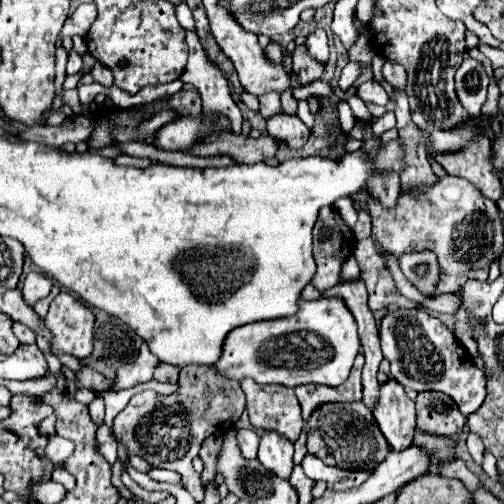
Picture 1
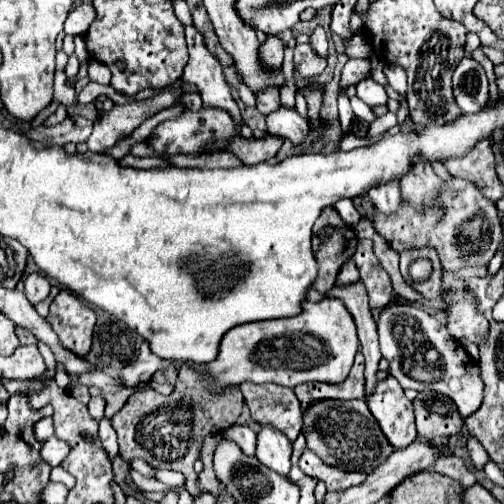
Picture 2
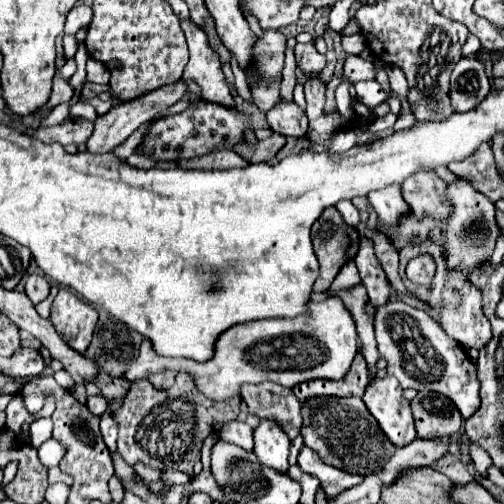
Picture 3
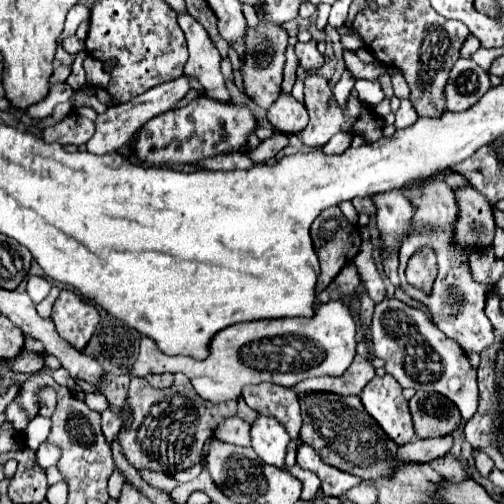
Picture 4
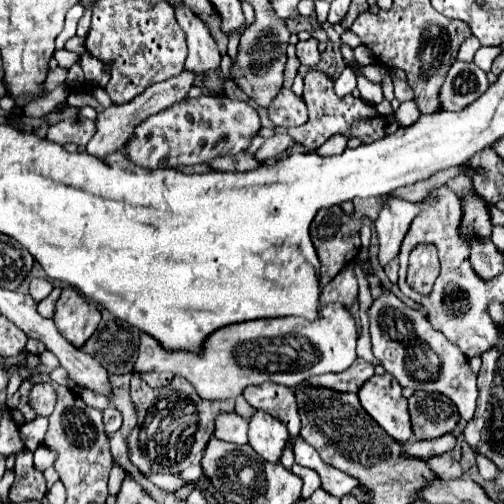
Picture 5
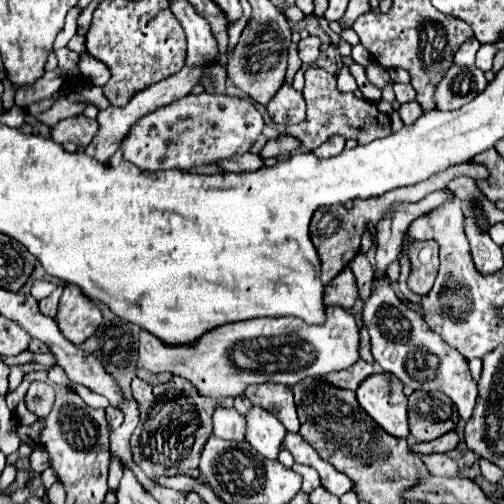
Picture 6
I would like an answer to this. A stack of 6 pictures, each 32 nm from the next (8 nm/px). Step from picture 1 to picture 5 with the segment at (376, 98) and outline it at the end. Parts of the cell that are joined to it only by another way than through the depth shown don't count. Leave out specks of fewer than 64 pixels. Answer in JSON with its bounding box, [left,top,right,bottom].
[356,72,384,104]

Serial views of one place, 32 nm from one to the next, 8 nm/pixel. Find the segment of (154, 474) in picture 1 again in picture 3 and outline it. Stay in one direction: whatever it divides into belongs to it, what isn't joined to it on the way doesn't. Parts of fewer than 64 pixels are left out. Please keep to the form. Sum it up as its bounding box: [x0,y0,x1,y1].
[160,470,188,486]

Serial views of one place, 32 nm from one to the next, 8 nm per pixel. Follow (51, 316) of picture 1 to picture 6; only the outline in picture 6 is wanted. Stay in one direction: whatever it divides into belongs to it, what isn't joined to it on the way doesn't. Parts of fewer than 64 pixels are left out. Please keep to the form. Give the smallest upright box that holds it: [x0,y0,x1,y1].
[54,284,102,346]

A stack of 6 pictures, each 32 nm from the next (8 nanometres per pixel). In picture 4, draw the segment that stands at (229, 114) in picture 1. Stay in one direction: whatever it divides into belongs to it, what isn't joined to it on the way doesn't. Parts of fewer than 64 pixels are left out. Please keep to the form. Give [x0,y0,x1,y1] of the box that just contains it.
[178,14,230,102]

